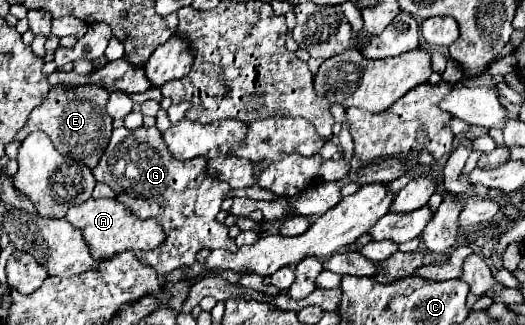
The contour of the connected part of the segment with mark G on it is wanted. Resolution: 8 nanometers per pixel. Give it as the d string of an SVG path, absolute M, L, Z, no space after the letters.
M126 127L114 129L102 159L92 173L96 181L106 183L116 193L116 199L122 201L132 215L138 219L154 219L162 225L166 235L164 243L152 251L134 253L138 261L156 269L162 287L166 285L166 275L174 269L190 267L200 249L238 249L234 239L228 235L228 227L216 219L230 187L222 183L220 175L208 171L206 159L174 159L156 127L140 127L134 131Z

